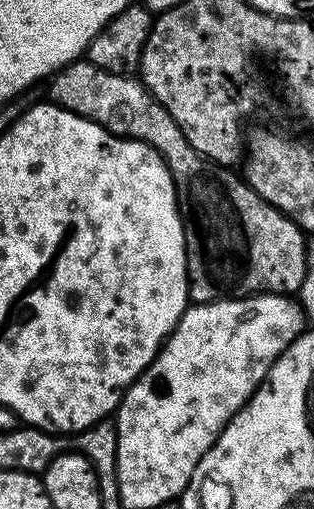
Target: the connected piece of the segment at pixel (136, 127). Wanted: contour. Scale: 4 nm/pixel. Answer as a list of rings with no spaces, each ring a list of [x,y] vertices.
[[[81,58],[61,68],[51,77],[50,83],[52,85],[48,92],[52,95],[49,96],[51,103],[102,126],[113,136],[140,140],[143,144],[150,145],[166,162],[172,178],[194,172],[204,160],[198,150],[190,146],[186,134],[178,130],[174,118],[170,118],[168,111],[149,94],[139,79],[128,74],[110,74],[94,66],[87,58]]]

